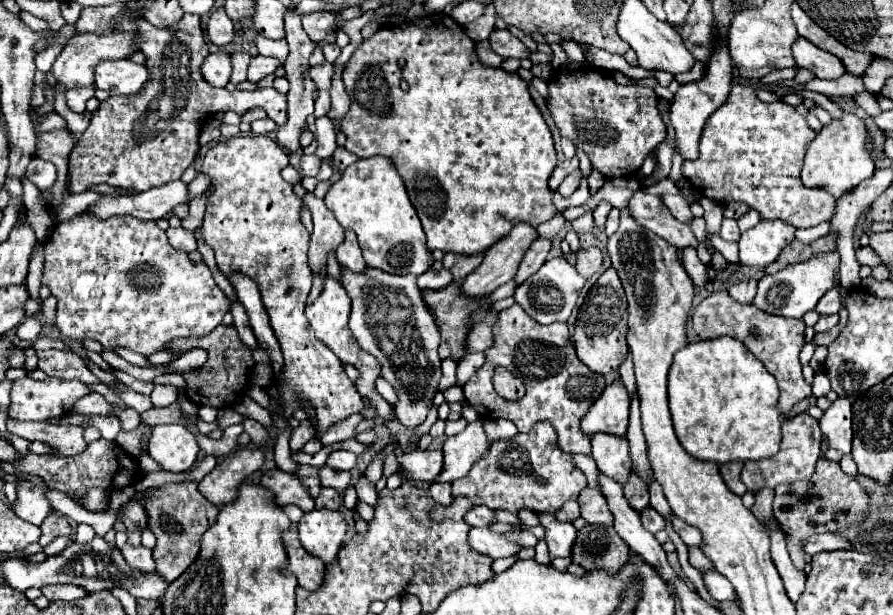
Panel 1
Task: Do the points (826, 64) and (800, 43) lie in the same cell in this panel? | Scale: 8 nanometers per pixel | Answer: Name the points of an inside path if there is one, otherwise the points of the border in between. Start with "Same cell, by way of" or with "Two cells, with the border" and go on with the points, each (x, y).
Same cell, by way of (813, 56)

